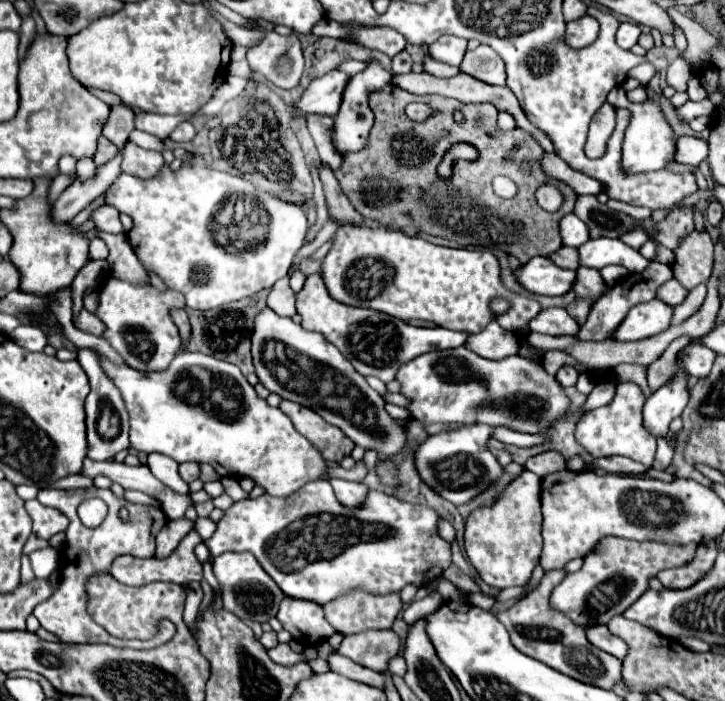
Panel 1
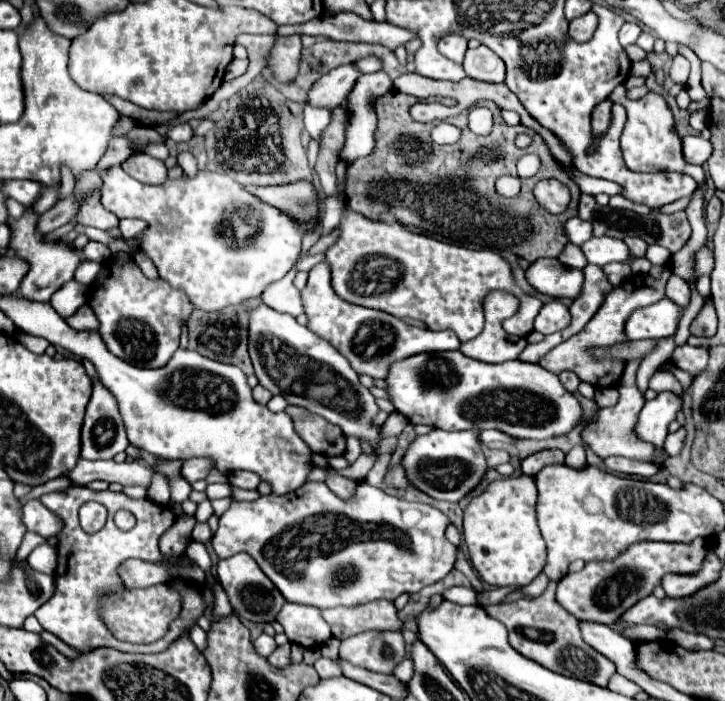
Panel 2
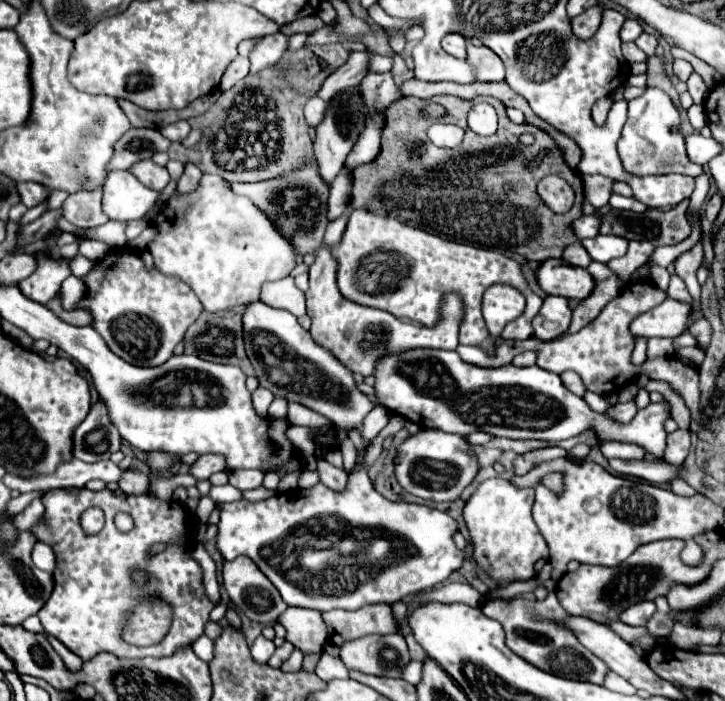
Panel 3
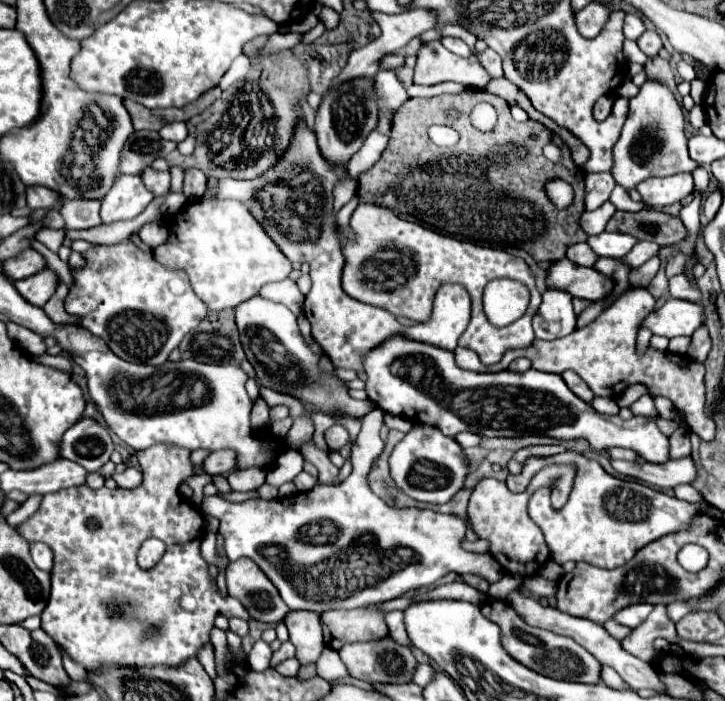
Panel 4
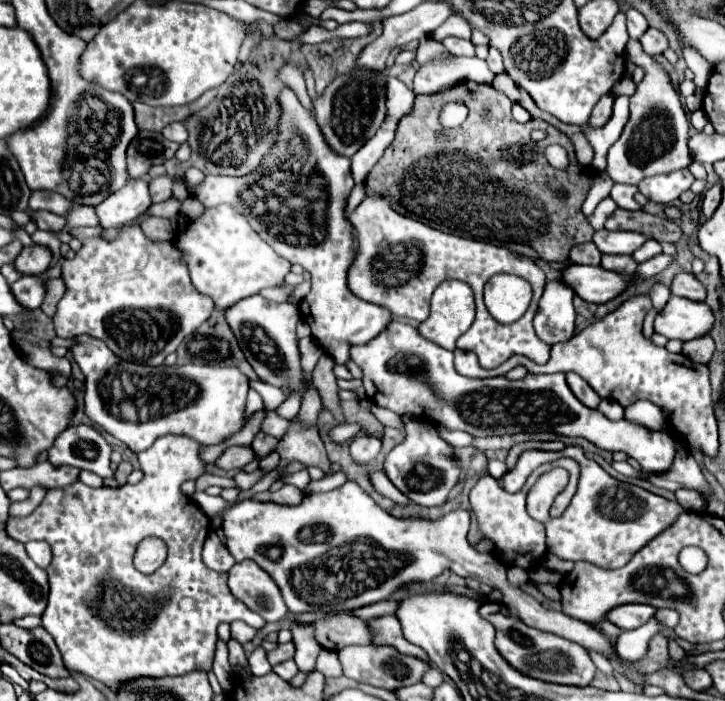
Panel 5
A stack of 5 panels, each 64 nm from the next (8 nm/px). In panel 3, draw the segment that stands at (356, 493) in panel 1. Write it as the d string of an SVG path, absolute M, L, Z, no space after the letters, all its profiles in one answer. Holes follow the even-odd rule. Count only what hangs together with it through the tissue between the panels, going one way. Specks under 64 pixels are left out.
M318 458L318 474L320 474L320 482L332 490L344 490L348 484L348 474L340 468L334 468L332 464L328 464L326 460Z

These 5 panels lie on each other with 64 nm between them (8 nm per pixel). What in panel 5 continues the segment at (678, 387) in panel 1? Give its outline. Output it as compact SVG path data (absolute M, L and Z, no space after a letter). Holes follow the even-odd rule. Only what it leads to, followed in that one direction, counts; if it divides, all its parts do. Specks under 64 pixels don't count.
M392 322L380 338L374 338L374 342L368 342L368 346L354 346L352 348L352 360L362 368L364 372L364 390L366 396L376 402L382 408L388 408L400 416L414 416L420 420L428 420L430 424L442 424L448 430L462 430L472 436L504 436L504 434L518 434L518 432L554 432L560 436L582 436L596 444L602 450L624 450L630 458L640 462L642 472L664 472L674 460L674 438L666 432L654 432L648 430L636 422L630 422L626 418L622 420L610 420L602 412L592 410L584 406L568 388L564 374L526 374L522 380L508 380L506 376L496 378L468 378L454 370L454 354L450 350L444 350L426 338L420 338L416 334L416 328Z

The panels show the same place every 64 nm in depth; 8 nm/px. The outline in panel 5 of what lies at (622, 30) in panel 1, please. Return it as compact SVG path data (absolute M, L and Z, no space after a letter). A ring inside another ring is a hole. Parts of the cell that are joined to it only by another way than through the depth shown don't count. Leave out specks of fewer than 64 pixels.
M628 10L626 18L628 18L628 36L632 40L638 40L648 30L646 18L640 12L636 12L636 10Z

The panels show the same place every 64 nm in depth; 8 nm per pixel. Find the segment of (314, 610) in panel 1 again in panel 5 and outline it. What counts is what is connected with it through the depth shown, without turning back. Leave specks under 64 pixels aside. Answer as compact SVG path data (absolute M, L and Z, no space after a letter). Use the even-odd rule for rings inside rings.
M292 620L290 632L292 632L292 642L296 646L294 660L296 660L296 664L302 672L312 672L314 670L316 658L322 650L322 646L316 640L314 630L316 630L314 624L302 624L298 620Z

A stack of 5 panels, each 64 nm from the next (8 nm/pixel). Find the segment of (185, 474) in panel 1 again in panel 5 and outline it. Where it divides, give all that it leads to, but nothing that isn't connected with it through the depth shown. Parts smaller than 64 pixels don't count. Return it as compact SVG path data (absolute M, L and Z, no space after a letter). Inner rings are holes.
M230 446L226 448L218 458L216 466L222 470L242 470L248 462L254 460L254 450L252 448L242 448L242 446Z

